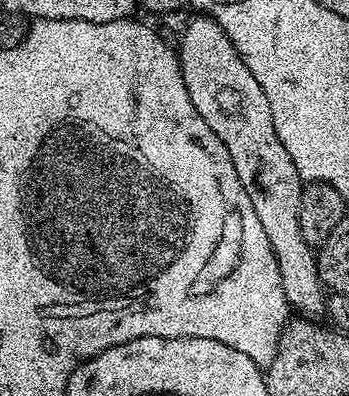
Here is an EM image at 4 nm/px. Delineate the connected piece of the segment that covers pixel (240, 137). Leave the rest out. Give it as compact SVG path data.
M214 17L195 18L183 30L183 39L177 45L181 76L185 80L185 88L189 92L189 100L193 100L193 108L201 112L201 120L213 128L213 132L225 144L229 156L233 160L233 168L237 168L237 180L249 192L249 201L253 204L253 212L257 212L257 220L261 220L261 228L265 228L265 236L275 253L277 268L281 276L283 291L287 297L288 307L307 319L318 319L327 308L327 294L322 280L319 278L319 259L316 251L305 244L305 236L301 236L301 192L305 185L297 172L297 164L285 152L285 144L277 136L277 128L273 128L273 112L269 108L269 100L257 84L257 76L246 67L237 48L230 42L229 36L215 21Z

